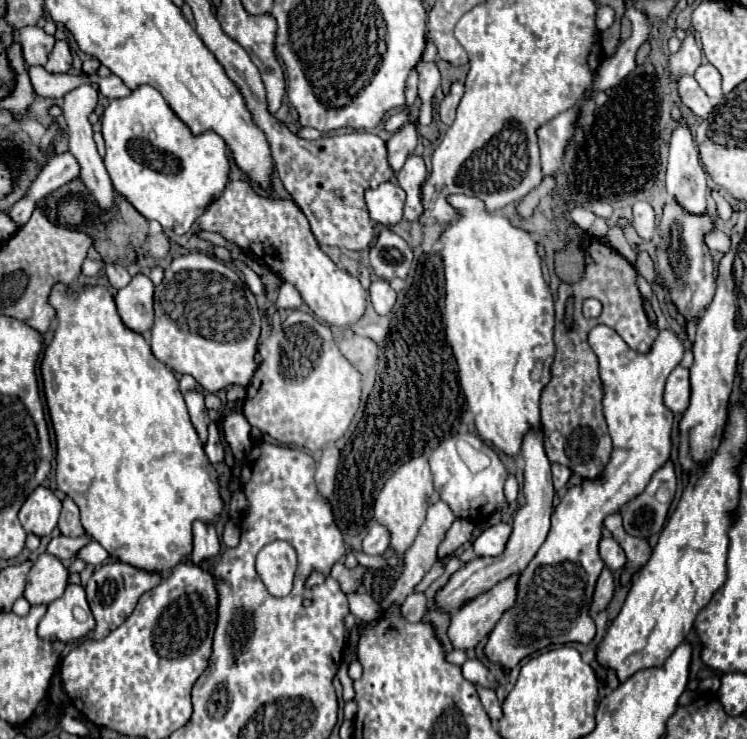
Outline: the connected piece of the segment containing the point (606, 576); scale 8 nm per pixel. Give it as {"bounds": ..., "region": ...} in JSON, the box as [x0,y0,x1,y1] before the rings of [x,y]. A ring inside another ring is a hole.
{"bounds":[590,568,616,614],"region":[[[608,568],[602,570],[598,582],[596,582],[596,588],[594,588],[594,596],[592,596],[592,606],[590,606],[590,612],[596,614],[596,612],[602,612],[606,610],[606,606],[610,604],[612,600],[612,594],[616,590],[616,582],[612,578],[612,572]]]}

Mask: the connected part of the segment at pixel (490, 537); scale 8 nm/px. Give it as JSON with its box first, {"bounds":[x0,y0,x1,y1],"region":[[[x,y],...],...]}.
{"bounds":[474,522,512,556],"region":[[[498,522],[490,528],[486,528],[474,542],[474,552],[478,556],[500,556],[506,548],[506,542],[510,538],[512,526],[506,522]]]}

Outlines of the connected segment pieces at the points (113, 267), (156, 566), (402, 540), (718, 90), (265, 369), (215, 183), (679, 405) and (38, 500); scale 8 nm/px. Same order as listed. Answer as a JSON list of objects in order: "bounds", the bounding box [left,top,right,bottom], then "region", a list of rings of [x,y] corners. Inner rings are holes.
[{"bounds":[104,264,130,288],"region":[[[104,264],[104,272],[114,288],[124,288],[130,282],[130,274],[122,264]]]},{"bounds":[40,284,222,576],"region":[[[54,284],[48,302],[56,310],[58,326],[54,330],[52,344],[48,344],[44,350],[40,372],[42,372],[42,380],[44,380],[44,394],[46,394],[48,410],[50,410],[52,428],[56,434],[56,452],[58,452],[56,482],[58,482],[58,488],[78,504],[80,516],[82,516],[82,526],[84,526],[86,534],[92,536],[94,540],[98,540],[110,552],[110,556],[114,556],[126,564],[132,564],[136,568],[142,568],[148,572],[160,572],[162,576],[168,576],[168,572],[172,570],[172,564],[178,564],[184,556],[188,556],[192,552],[192,522],[194,520],[216,522],[222,512],[222,498],[218,494],[218,474],[214,472],[214,466],[208,462],[204,448],[198,440],[198,434],[188,416],[186,404],[184,404],[184,396],[178,388],[178,378],[166,364],[162,364],[160,360],[154,358],[150,344],[142,338],[142,334],[124,326],[118,310],[116,310],[114,296],[110,294],[110,290],[106,286],[84,286],[80,290],[72,290],[66,284]]]},{"bounds":[374,456,434,554],"region":[[[416,456],[412,460],[408,460],[406,464],[402,464],[384,484],[384,488],[380,490],[376,504],[374,504],[374,518],[384,524],[392,538],[390,538],[390,546],[402,554],[412,546],[412,540],[416,538],[416,532],[420,528],[420,524],[424,522],[426,510],[428,510],[428,498],[434,492],[432,486],[432,472],[428,466],[428,458]]]},{"bounds":[694,62,724,100],"region":[[[708,62],[702,64],[702,66],[696,70],[694,78],[698,80],[700,88],[702,88],[710,98],[718,100],[718,98],[724,96],[724,94],[722,94],[722,78],[720,78],[720,72],[718,72],[712,64],[708,64]]]},{"bounds":[244,310,362,450],"region":[[[294,310],[282,322],[280,330],[274,330],[258,346],[258,354],[262,356],[262,362],[246,388],[244,400],[244,416],[250,422],[250,426],[258,428],[262,434],[272,436],[280,444],[294,444],[308,450],[320,450],[328,442],[336,442],[346,434],[360,406],[362,374],[338,350],[330,326],[320,324],[312,314]]]},{"bounds":[102,86,230,234],"region":[[[138,86],[130,96],[110,100],[102,116],[102,134],[106,140],[104,164],[112,178],[114,190],[120,192],[144,218],[158,220],[162,228],[174,228],[176,234],[186,234],[228,184],[230,162],[226,142],[214,132],[194,136],[190,128],[174,114],[162,94],[152,86]]]},{"bounds":[664,366,690,414],"region":[[[676,366],[672,374],[666,380],[666,390],[664,390],[664,404],[674,412],[680,414],[688,408],[690,404],[690,378],[688,370],[684,366]]]},{"bounds":[20,486,62,538],"region":[[[38,486],[20,508],[20,524],[26,532],[36,534],[38,538],[48,536],[58,524],[60,508],[62,502],[48,488]]]}]

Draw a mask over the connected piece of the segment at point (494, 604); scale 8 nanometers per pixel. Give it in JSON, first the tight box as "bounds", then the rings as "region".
{"bounds":[448,574,520,650],"region":[[[512,574],[506,580],[500,580],[490,590],[482,592],[480,596],[476,596],[474,600],[466,602],[462,608],[458,608],[458,610],[452,612],[452,624],[448,628],[448,636],[450,636],[452,644],[454,644],[454,648],[458,648],[458,650],[470,650],[470,648],[474,648],[478,642],[482,642],[492,632],[492,628],[502,618],[502,614],[506,610],[510,610],[514,606],[514,602],[516,602],[518,580],[520,580],[520,574]]]}

